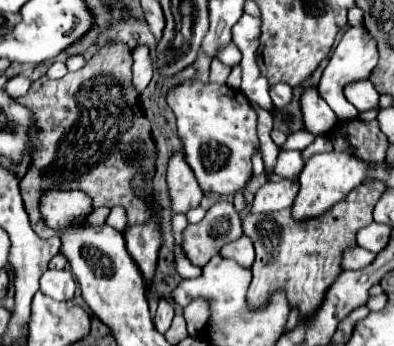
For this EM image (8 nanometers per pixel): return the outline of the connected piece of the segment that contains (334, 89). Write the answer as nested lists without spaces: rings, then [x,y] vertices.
[[[350,27],[340,43],[334,47],[332,55],[330,55],[330,61],[322,73],[322,79],[320,79],[320,95],[326,99],[326,103],[330,105],[331,109],[335,112],[338,119],[348,120],[357,118],[359,115],[358,110],[346,101],[344,97],[344,85],[348,85],[350,81],[358,81],[358,79],[366,79],[370,75],[370,71],[376,67],[378,63],[378,51],[376,51],[376,43],[374,39],[370,39],[370,35],[366,35],[364,27]]]

